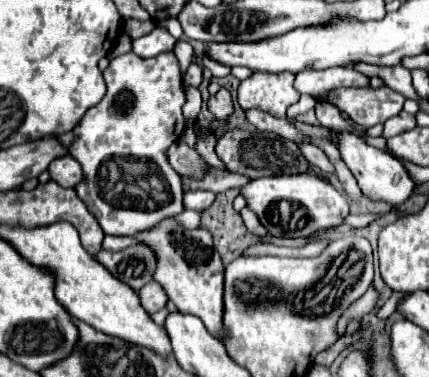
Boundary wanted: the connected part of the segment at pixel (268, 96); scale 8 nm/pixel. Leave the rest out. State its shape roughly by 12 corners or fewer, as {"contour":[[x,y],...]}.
{"contour":[[252,74],[238,86],[244,110],[284,118],[298,102],[294,74]]}

